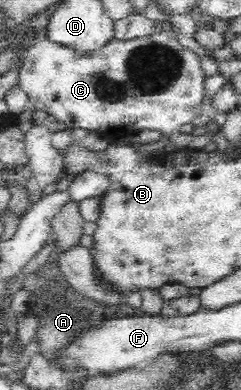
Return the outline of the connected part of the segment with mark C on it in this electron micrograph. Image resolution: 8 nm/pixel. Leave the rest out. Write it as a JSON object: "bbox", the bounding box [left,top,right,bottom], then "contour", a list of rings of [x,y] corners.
{"bbox":[18,32,204,135],"contour":[[[167,32],[133,40],[111,38],[107,46],[95,50],[89,56],[51,42],[43,35],[24,51],[19,64],[18,85],[28,96],[29,107],[48,112],[67,126],[97,132],[123,128],[127,132],[155,130],[170,135],[179,132],[183,124],[191,123],[203,112],[204,79],[200,56],[183,47]]]}

